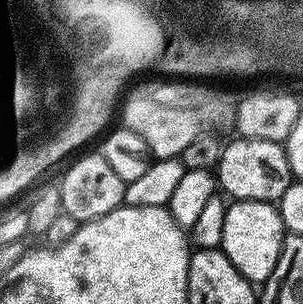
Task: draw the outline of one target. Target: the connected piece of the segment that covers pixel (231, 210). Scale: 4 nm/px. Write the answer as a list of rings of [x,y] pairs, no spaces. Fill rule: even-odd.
[[[237,200],[228,207],[225,214],[225,234],[221,250],[246,280],[259,286],[266,282],[269,274],[273,274],[273,266],[277,266],[284,235],[285,229],[274,203]]]

